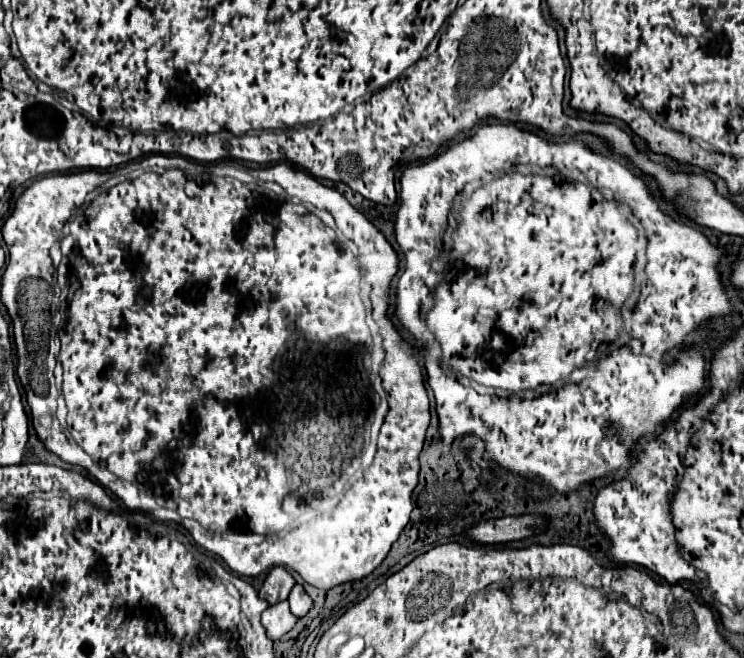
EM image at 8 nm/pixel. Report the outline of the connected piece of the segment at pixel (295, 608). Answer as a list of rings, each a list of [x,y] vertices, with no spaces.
[[[294,585],[292,587],[290,597],[288,597],[288,603],[290,603],[290,611],[296,617],[304,617],[310,611],[310,607],[312,607],[312,599],[308,597],[308,593],[304,591],[302,585]]]

